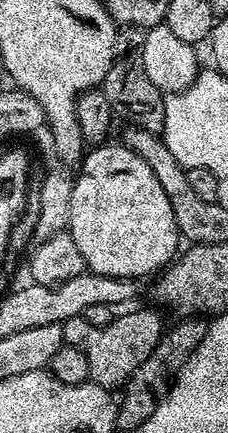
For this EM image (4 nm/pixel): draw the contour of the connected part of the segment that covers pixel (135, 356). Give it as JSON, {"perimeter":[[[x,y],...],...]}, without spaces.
{"perimeter":[[[132,311],[129,315],[120,313],[108,325],[101,327],[84,320],[82,315],[70,317],[62,325],[64,342],[67,346],[78,349],[86,357],[90,365],[88,378],[91,382],[109,389],[123,388],[134,369],[138,369],[138,365],[142,365],[142,361],[150,357],[166,330],[166,323],[160,320],[161,312],[156,311]]]}

